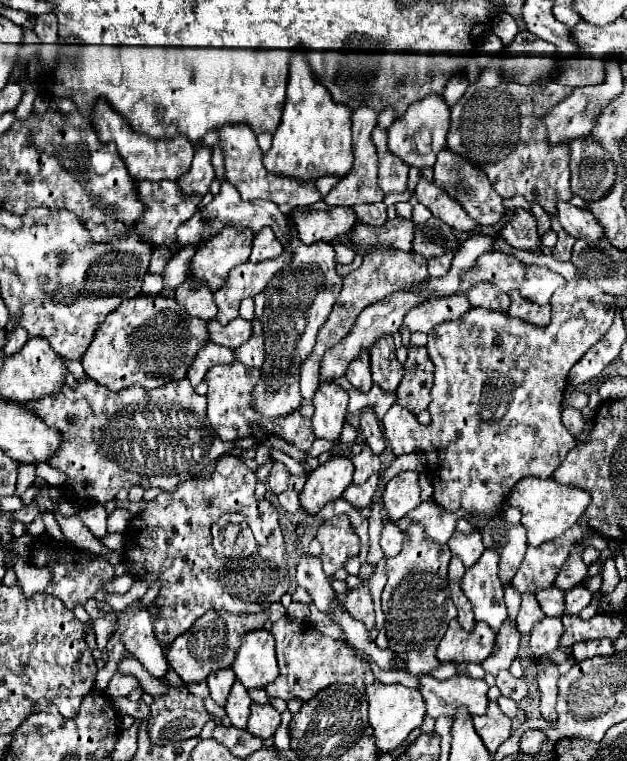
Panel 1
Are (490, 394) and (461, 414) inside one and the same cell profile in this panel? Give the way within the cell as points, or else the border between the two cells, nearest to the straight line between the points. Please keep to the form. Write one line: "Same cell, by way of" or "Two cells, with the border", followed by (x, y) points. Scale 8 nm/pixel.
Same cell, by way of (467, 412)

